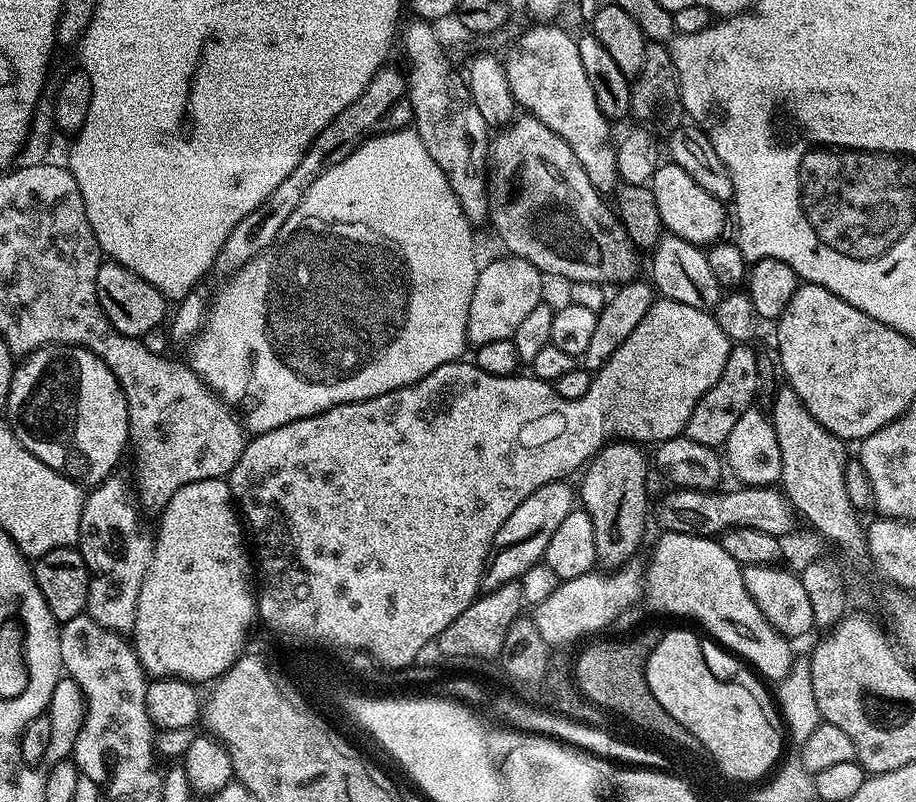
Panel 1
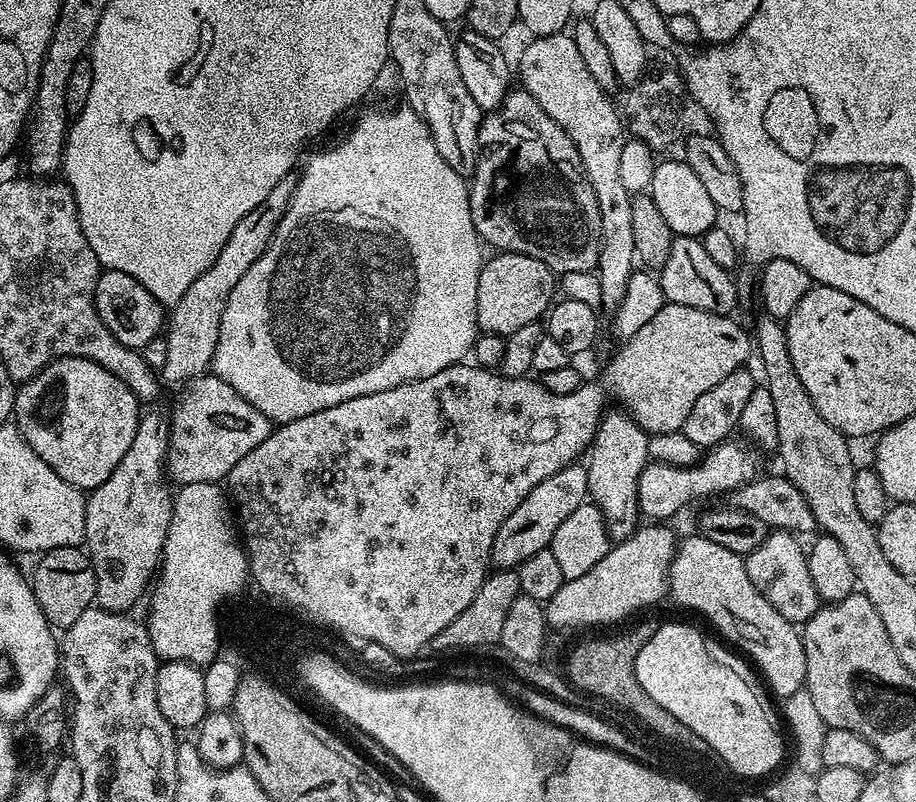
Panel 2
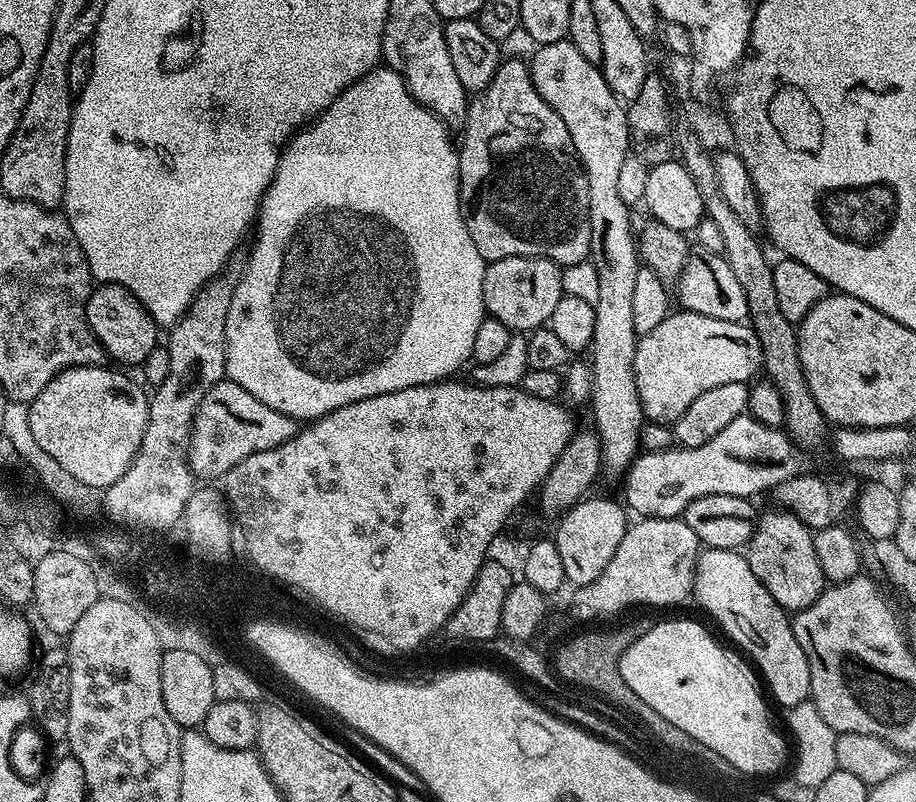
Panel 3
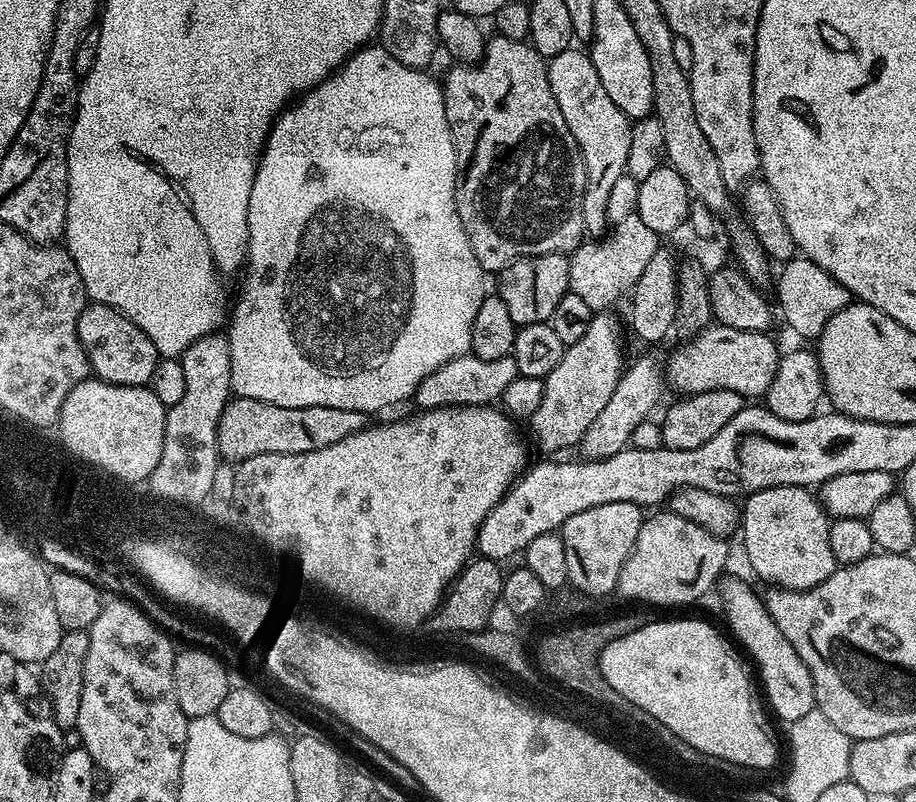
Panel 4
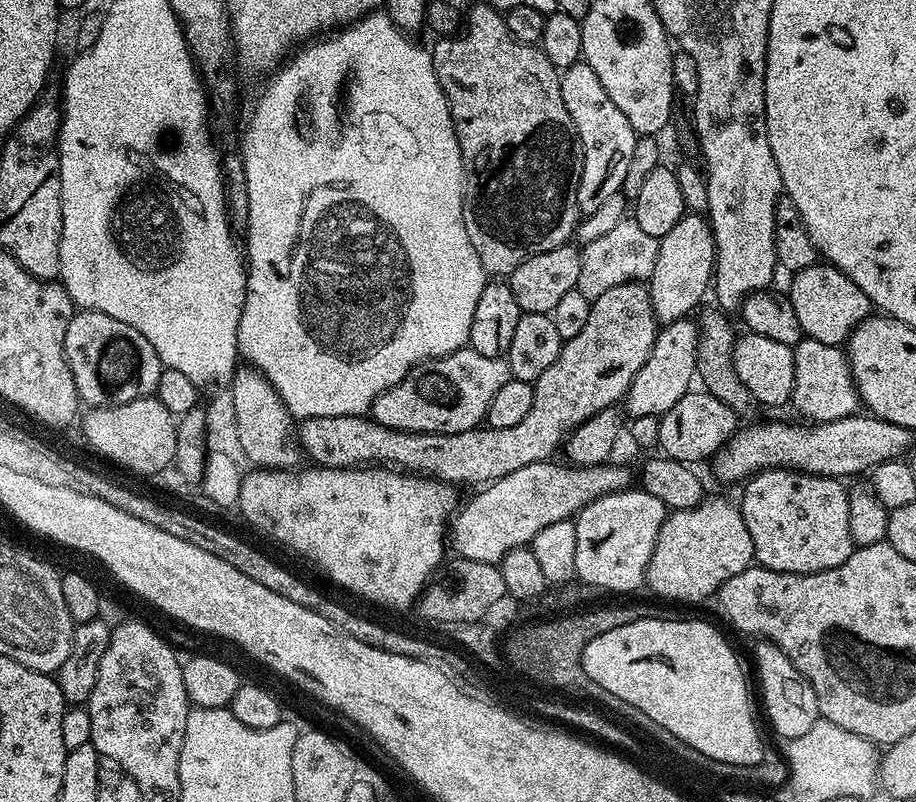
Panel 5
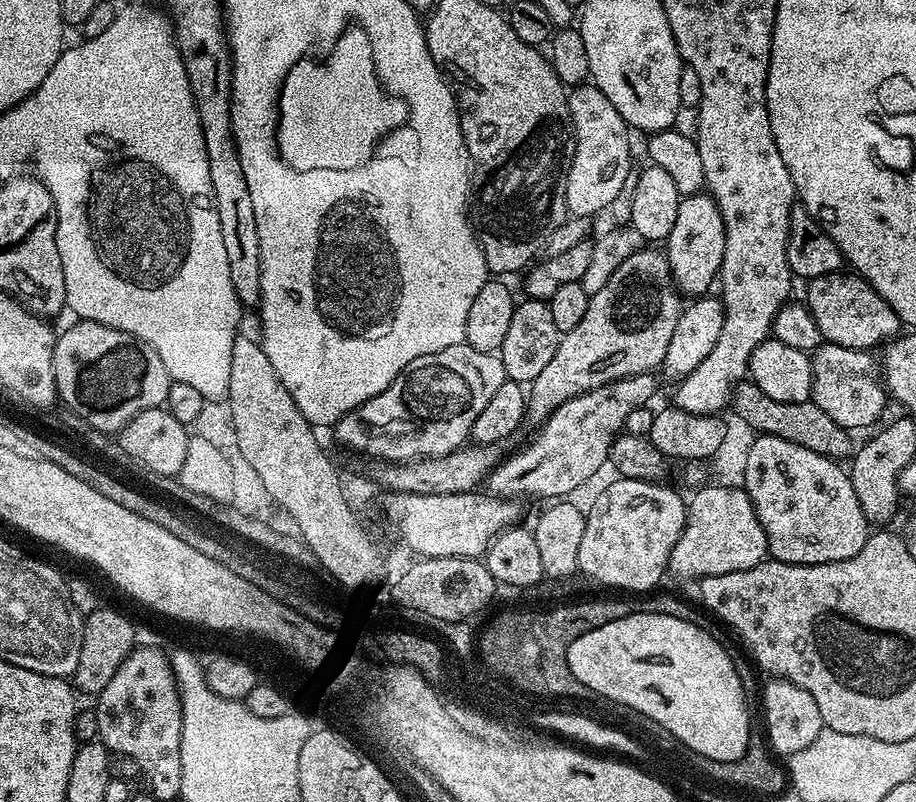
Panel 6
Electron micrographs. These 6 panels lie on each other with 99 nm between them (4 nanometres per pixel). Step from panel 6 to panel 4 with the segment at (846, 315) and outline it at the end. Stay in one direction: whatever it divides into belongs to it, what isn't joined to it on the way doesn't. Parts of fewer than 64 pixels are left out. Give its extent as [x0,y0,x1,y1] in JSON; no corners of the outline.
[776,255,850,338]

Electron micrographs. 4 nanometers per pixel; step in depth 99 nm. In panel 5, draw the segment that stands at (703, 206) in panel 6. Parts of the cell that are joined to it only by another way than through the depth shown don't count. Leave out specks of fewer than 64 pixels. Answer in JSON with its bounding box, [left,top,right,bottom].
[646,214,716,325]

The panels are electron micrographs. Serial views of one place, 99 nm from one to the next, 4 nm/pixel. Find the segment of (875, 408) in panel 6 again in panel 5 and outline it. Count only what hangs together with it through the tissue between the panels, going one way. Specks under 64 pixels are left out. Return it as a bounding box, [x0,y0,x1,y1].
[791,338,861,424]

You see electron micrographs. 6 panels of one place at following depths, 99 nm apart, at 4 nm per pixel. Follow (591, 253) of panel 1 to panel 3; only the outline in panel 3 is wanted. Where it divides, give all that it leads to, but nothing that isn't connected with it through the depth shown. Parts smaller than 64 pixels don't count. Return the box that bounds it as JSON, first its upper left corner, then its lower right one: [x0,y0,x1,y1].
[458,59,592,266]

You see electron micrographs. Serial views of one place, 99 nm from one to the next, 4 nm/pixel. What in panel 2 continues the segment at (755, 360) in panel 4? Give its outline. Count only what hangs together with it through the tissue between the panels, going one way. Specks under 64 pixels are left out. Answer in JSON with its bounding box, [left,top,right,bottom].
[604,302,754,436]

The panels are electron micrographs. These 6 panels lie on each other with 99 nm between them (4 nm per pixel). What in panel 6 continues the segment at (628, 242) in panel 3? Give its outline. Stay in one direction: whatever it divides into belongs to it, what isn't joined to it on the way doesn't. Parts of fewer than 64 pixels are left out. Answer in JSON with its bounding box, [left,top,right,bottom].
[566,82,633,218]

